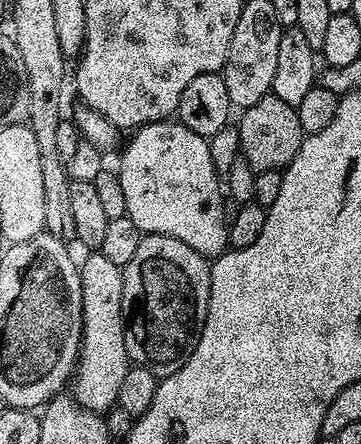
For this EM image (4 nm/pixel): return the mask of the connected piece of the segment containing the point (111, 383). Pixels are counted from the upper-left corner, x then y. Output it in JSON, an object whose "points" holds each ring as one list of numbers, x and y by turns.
{"points":[[89,252,84,256,86,258,80,259,79,262,81,348,77,355,71,393,81,406,104,415,117,405,119,388,123,385,123,376,127,376,131,365,125,343,125,317,121,311,123,270,122,267,111,264,111,260,107,260,107,256,99,252]]}

